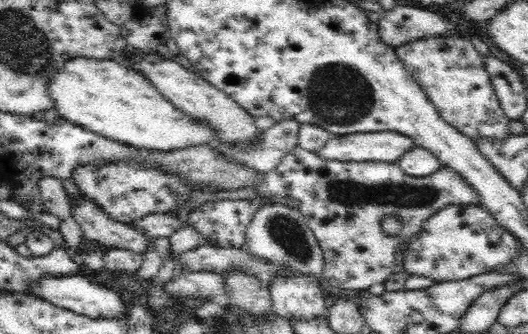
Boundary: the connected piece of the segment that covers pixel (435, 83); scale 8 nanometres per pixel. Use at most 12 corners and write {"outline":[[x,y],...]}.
{"outline":[[471,40],[396,47],[436,113],[472,141],[512,136]]}

